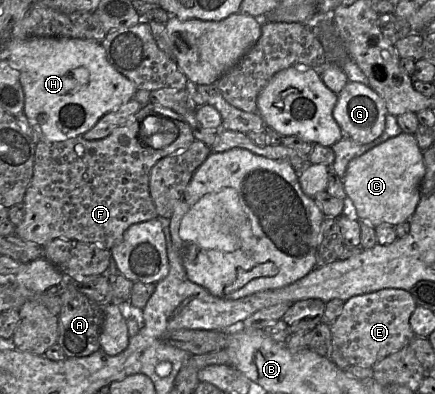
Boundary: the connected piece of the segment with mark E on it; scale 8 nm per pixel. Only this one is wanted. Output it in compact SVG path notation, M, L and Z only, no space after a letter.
M397 288L381 289L357 295L345 301L342 313L330 325L329 359L340 369L351 366L372 368L385 357L409 345L415 334L410 317L417 304L409 291Z

